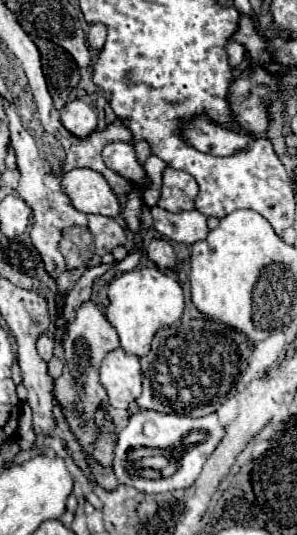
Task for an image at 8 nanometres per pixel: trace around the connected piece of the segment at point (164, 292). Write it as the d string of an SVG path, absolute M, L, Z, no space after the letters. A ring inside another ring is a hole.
M157 267L133 269L113 277L107 285L109 305L105 307L105 317L121 339L121 349L127 355L143 357L149 353L153 335L163 327L173 325L183 315L183 289L181 285Z

